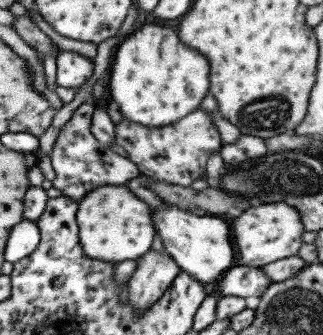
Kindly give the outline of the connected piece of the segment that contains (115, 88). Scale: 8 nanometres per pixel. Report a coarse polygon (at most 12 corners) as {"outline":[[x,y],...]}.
{"outline":[[143,25],[110,60],[110,97],[163,127],[207,93],[207,61]]}

